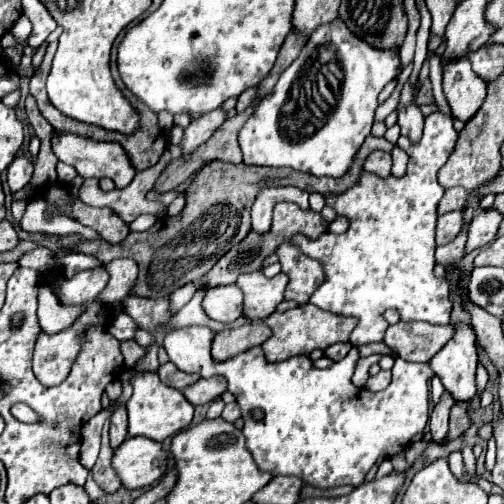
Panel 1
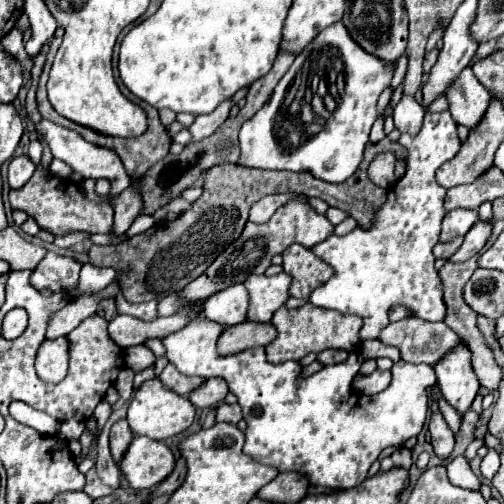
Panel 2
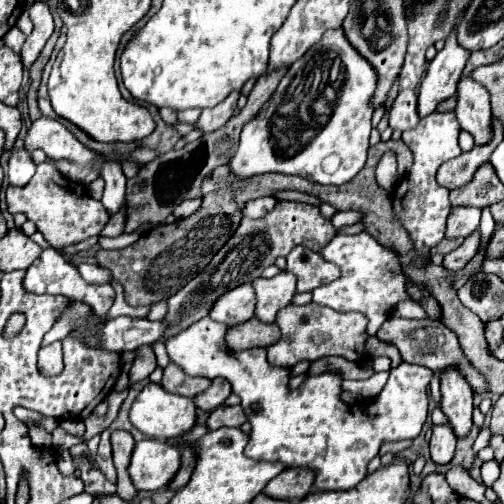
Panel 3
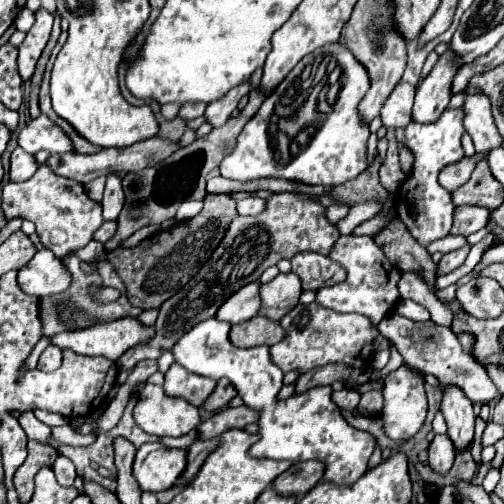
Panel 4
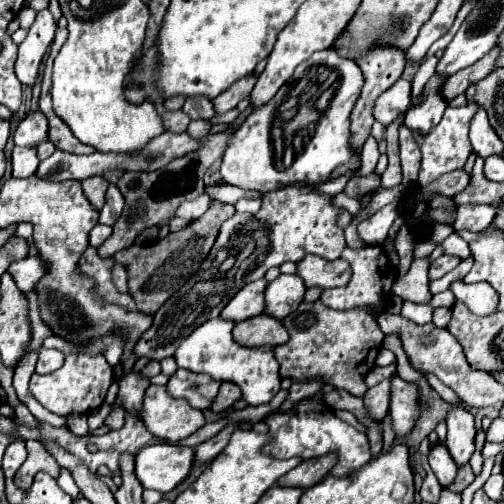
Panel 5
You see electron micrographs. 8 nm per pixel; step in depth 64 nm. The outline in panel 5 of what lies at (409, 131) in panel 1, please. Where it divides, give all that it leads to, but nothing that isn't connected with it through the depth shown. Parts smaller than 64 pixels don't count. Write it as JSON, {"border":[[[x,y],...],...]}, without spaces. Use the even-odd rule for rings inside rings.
{"border":[[[398,80],[388,92],[384,92],[374,106],[374,118],[384,126],[402,118],[412,104],[412,84],[408,80]]]}

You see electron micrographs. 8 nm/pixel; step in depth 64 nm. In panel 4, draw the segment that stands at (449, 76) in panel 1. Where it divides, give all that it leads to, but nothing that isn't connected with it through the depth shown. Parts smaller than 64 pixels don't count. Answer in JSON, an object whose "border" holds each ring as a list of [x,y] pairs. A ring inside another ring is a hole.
{"border":[[[464,90],[464,128],[472,136],[476,152],[490,152],[502,144],[490,112],[490,100],[484,92]]]}

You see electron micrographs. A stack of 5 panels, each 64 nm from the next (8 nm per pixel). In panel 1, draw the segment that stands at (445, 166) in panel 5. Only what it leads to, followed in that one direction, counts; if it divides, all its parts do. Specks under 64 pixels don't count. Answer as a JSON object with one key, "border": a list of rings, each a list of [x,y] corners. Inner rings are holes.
{"border":[[[442,112],[426,116],[426,126],[428,130],[418,144],[412,144],[402,136],[402,150],[410,158],[404,176],[382,178],[364,170],[360,172],[360,180],[348,188],[348,192],[340,192],[340,196],[324,196],[328,206],[350,220],[348,232],[324,232],[316,240],[296,234],[288,240],[308,258],[316,258],[324,268],[326,280],[312,294],[310,302],[322,310],[358,320],[358,326],[350,336],[352,346],[374,342],[374,330],[384,330],[388,326],[382,318],[382,312],[388,308],[398,310],[400,320],[404,322],[420,320],[440,326],[450,320],[450,286],[446,280],[438,280],[432,274],[436,248],[434,228],[438,218],[436,206],[444,194],[436,174],[446,164],[458,132],[452,126],[452,118]]]}

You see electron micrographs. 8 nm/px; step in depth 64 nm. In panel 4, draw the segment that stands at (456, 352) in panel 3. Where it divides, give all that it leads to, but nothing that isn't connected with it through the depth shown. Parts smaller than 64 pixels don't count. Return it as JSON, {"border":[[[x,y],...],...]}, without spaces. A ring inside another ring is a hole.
{"border":[[[392,312],[378,324],[378,332],[398,348],[398,352],[404,358],[404,364],[408,364],[410,368],[416,368],[420,372],[434,374],[444,386],[446,384],[460,386],[472,402],[490,402],[500,396],[496,392],[496,386],[488,378],[486,370],[480,364],[476,364],[476,360],[472,360],[470,354],[466,354],[462,350],[456,334],[450,328],[440,326],[432,320],[414,322],[414,320],[402,318],[400,314]]]}

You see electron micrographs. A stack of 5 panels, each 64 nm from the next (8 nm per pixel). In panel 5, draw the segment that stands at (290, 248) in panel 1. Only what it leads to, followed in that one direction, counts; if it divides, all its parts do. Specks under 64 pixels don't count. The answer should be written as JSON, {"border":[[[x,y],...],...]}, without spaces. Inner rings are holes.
{"border":[[[304,256],[300,264],[296,264],[298,276],[304,280],[306,288],[336,288],[348,284],[350,266],[344,260],[324,260],[320,256]]]}

